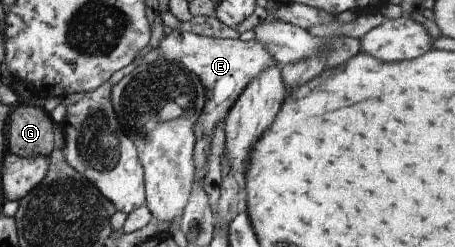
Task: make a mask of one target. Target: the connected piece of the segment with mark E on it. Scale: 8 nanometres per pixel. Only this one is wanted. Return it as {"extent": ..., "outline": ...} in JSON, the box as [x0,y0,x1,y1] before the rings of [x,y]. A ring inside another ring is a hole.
{"extent":[158,30,278,179],"outline":[[[173,30],[170,35],[164,35],[158,43],[160,58],[170,62],[182,63],[189,71],[192,71],[202,83],[205,89],[206,103],[204,112],[195,124],[195,177],[204,179],[208,173],[208,153],[210,153],[210,141],[214,135],[214,129],[220,121],[224,121],[228,111],[238,102],[238,98],[247,89],[248,83],[268,71],[272,65],[278,65],[272,53],[264,43],[256,39],[240,41],[240,39],[214,39],[212,37],[200,37],[190,31]]]}

